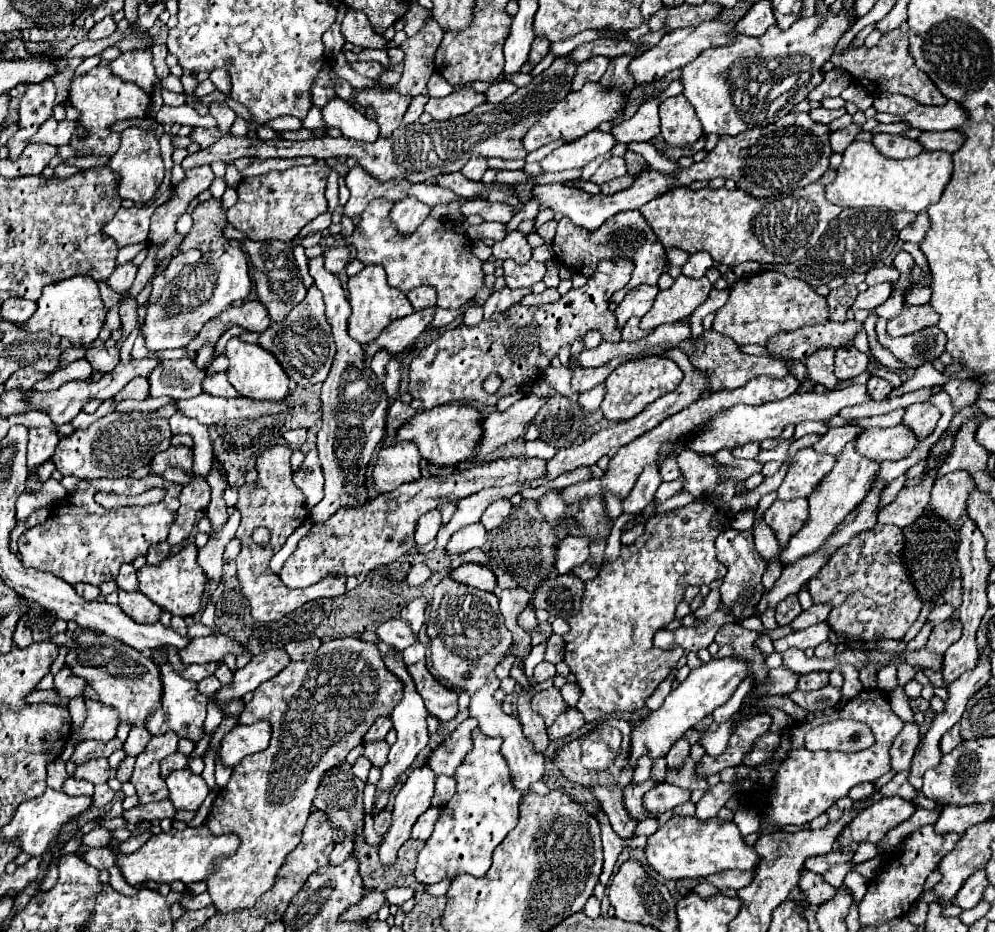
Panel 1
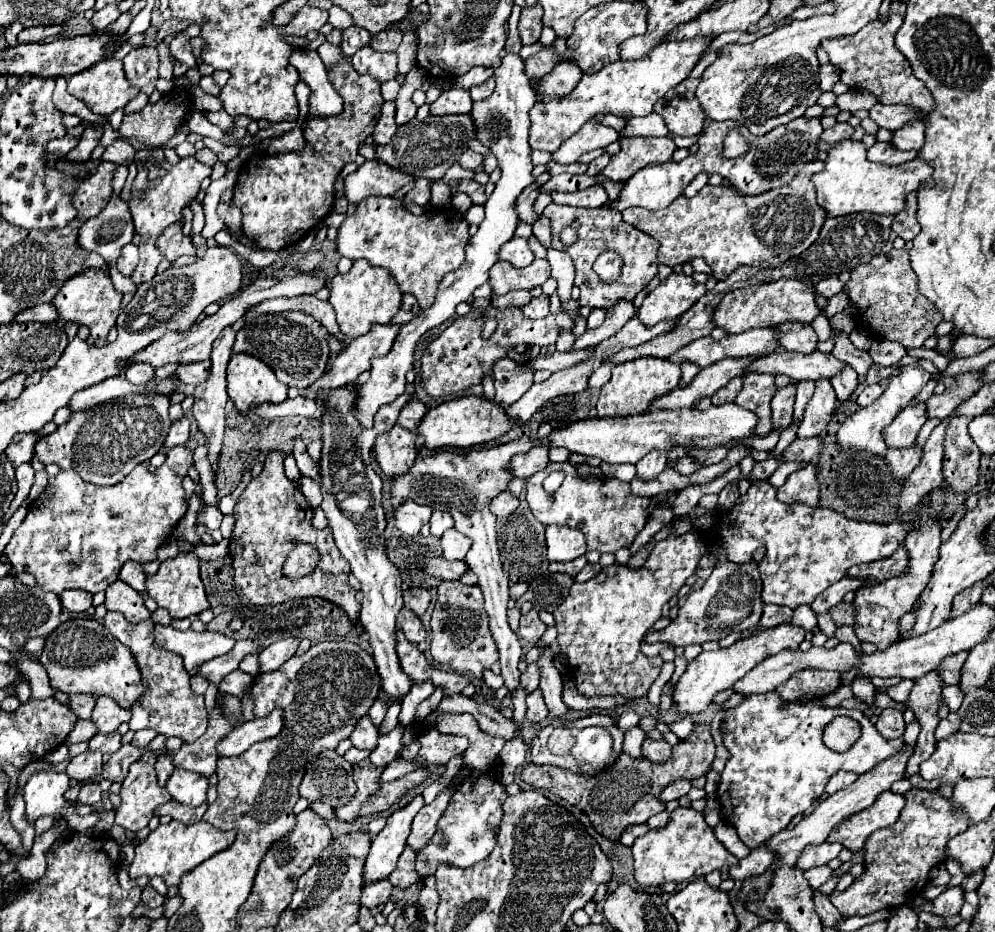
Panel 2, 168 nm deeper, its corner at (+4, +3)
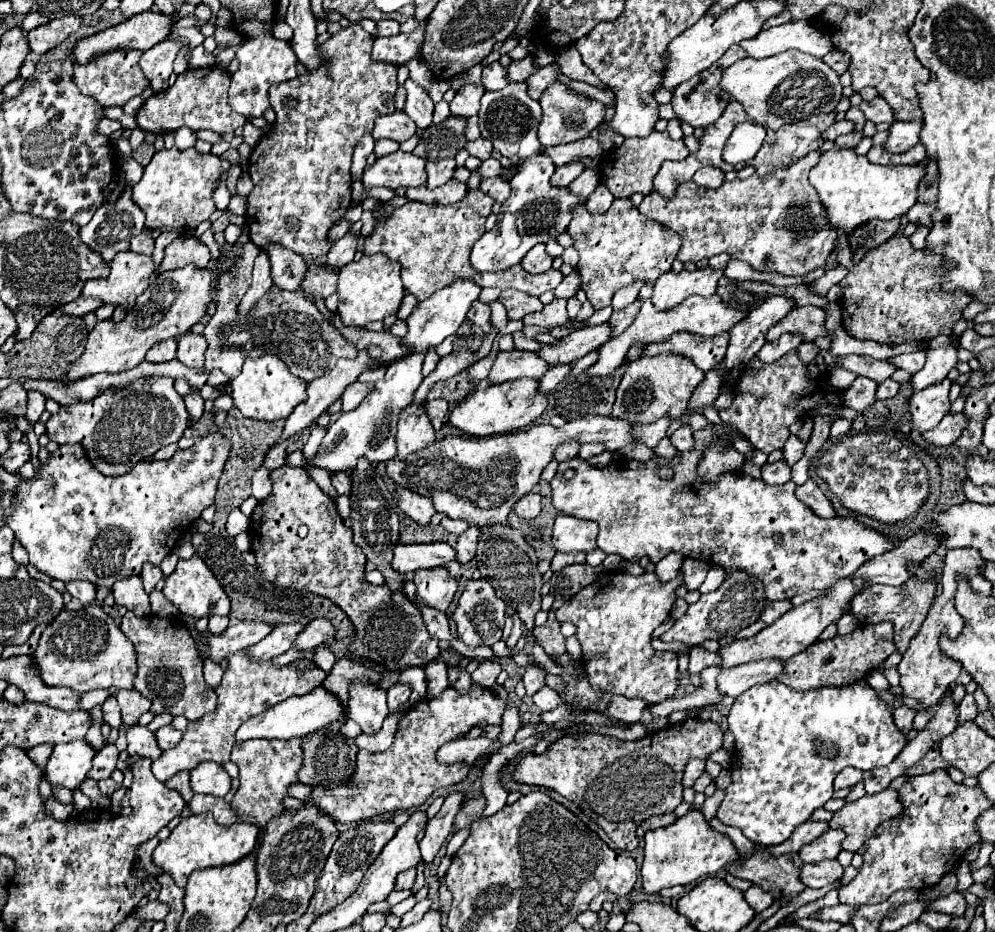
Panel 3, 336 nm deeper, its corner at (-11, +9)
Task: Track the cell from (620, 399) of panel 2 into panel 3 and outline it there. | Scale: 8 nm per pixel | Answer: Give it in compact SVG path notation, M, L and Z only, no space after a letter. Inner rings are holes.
M655 355L655 357L639 357L637 361L631 361L627 367L627 373L621 379L621 385L617 389L617 399L613 405L613 417L623 417L627 421L635 423L655 423L661 417L679 419L687 407L693 391L697 385L705 379L705 373L699 371L689 357L679 355Z

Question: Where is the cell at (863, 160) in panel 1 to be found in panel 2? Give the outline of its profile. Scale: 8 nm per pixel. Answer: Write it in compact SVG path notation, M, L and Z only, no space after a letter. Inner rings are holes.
M848 139L836 143L830 149L824 171L816 173L812 177L812 183L816 185L818 205L824 207L830 217L862 211L896 215L906 207L906 197L910 193L918 193L922 183L932 183L932 165L924 163L924 159L920 157L896 167L888 167L884 163L872 163L866 157L864 143Z

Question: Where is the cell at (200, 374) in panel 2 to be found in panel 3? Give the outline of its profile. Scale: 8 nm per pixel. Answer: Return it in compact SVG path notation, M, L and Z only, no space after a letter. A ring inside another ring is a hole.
M185 333L183 337L179 337L179 349L177 349L177 359L187 365L187 367L203 367L203 353L207 349L207 341L203 335L199 333Z

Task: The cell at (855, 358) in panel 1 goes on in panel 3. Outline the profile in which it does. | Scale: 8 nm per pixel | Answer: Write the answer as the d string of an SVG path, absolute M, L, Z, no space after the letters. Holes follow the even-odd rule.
M859 377L847 387L845 403L847 403L847 407L851 407L855 411L863 411L865 407L875 403L875 391L877 391L875 381L871 381L867 377Z

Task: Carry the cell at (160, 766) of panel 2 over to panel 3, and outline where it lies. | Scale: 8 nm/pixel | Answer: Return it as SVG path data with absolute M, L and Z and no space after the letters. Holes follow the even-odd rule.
M181 771L181 773L177 773L175 777L171 777L171 779L167 781L167 787L175 789L175 791L183 797L183 801L189 805L191 797L193 797L193 791L191 791L191 787L189 787L189 773L187 773L187 771Z

